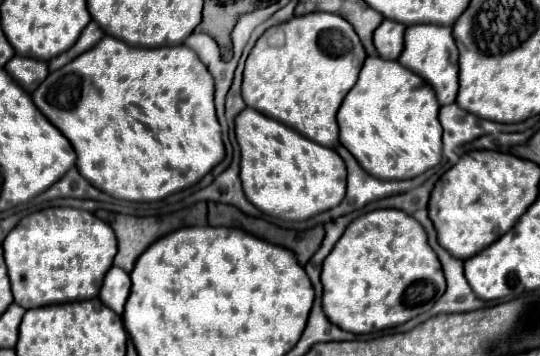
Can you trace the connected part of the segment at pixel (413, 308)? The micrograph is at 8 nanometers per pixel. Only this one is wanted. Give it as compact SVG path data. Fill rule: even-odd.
M378 209L354 219L338 239L336 247L324 259L320 281L324 287L324 313L332 323L350 333L374 333L386 327L402 325L408 319L428 311L446 291L440 261L428 245L422 225L400 209Z

